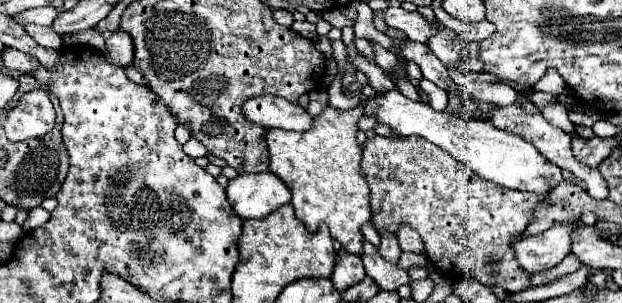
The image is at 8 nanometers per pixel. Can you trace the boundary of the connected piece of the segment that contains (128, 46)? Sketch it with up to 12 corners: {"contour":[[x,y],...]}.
{"contour":[[124,30],[106,40],[106,60],[128,66],[134,58],[132,36]]}

